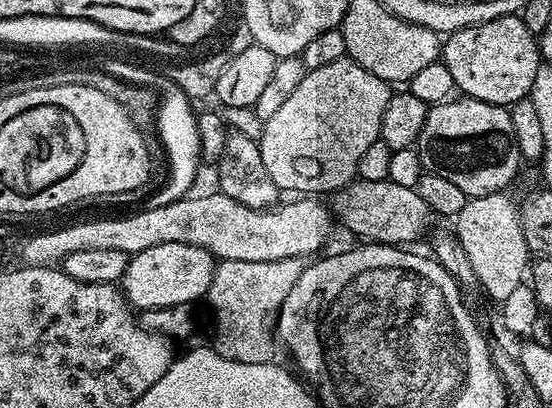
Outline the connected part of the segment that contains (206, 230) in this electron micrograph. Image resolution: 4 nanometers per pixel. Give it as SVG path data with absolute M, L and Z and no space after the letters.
M219 192L194 197L180 198L149 211L140 208L137 214L128 214L125 218L96 218L93 222L76 222L61 230L36 234L25 240L19 261L26 266L52 266L63 263L70 252L82 252L86 248L110 248L131 256L158 244L194 244L206 248L206 252L221 262L307 259L323 251L320 249L334 227L331 209L325 203L323 206L320 203L323 201L316 196L300 196L295 199L297 202L284 202L271 208L249 206L247 202L230 200L230 196Z

